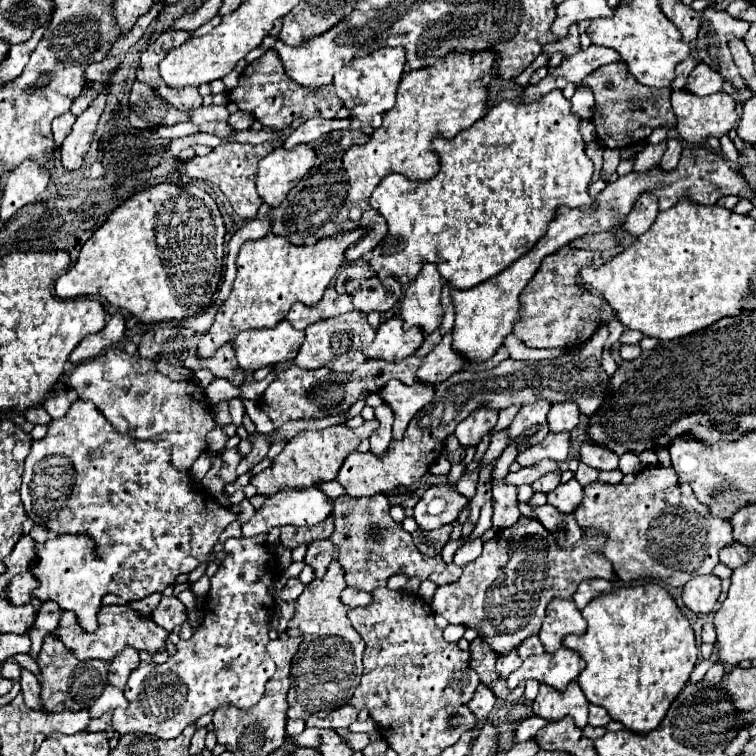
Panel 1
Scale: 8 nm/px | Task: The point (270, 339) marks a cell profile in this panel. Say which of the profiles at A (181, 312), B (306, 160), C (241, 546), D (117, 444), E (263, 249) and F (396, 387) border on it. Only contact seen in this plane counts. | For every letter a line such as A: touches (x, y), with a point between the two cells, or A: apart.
A: apart
B: apart
C: apart
D: apart
E: touches (257, 328)
F: apart

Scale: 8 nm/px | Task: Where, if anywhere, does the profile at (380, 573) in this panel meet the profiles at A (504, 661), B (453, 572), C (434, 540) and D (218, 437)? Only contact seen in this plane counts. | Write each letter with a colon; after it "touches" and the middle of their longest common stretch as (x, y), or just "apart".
A: apart
B: touches (437, 572)
C: touches (420, 551)
D: apart

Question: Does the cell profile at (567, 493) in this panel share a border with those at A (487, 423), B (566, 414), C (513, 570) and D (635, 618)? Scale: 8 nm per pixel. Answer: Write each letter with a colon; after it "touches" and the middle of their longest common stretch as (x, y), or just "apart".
A: apart
B: apart
C: apart
D: apart

